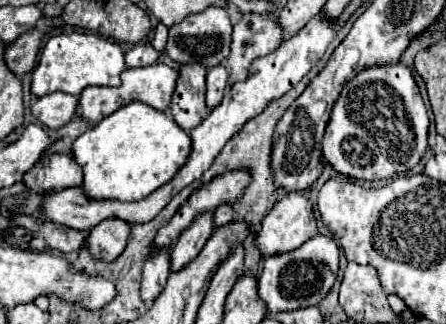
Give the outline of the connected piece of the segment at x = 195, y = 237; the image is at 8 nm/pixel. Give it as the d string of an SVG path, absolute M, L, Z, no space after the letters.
M202 212L198 214L198 218L194 218L194 222L180 234L178 242L172 246L172 270L180 270L184 268L188 262L192 262L202 246L206 246L206 242L210 240L210 236L214 234L214 214L212 212Z

